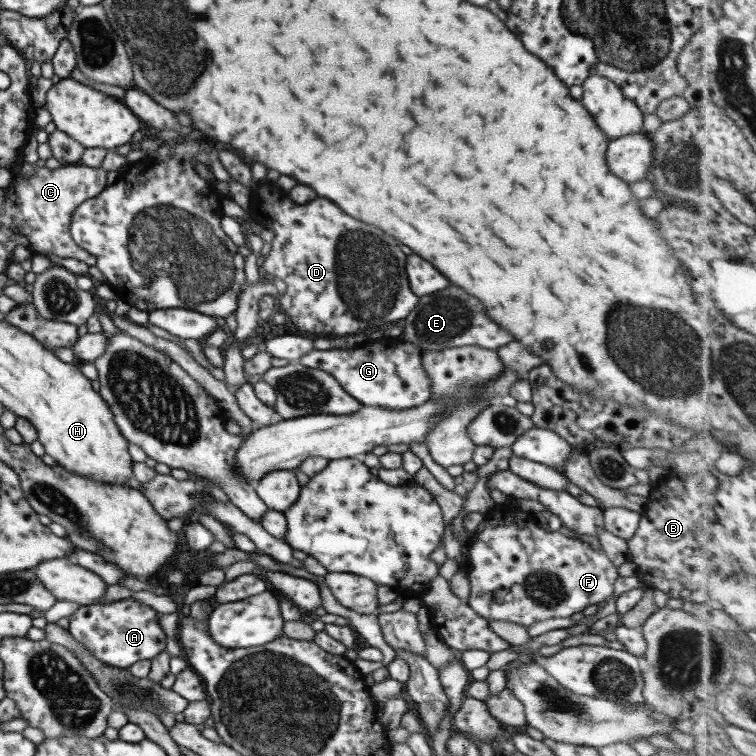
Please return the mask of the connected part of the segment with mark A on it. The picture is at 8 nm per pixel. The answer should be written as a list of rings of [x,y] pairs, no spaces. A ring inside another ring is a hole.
[[[134,598],[105,604],[82,605],[69,616],[69,632],[72,638],[84,644],[84,648],[114,668],[129,668],[139,660],[151,660],[165,652],[166,634],[158,620],[160,613]]]

